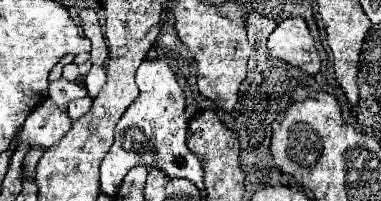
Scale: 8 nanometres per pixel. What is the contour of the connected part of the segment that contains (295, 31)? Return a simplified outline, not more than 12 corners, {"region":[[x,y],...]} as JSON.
{"region":[[284,19],[266,41],[268,55],[306,75],[320,57],[304,19]]}

